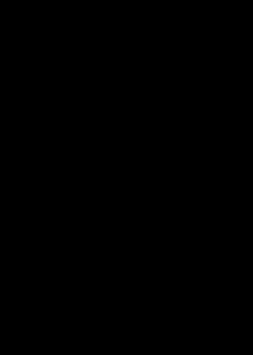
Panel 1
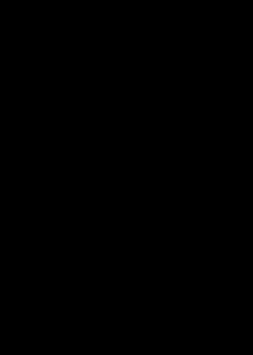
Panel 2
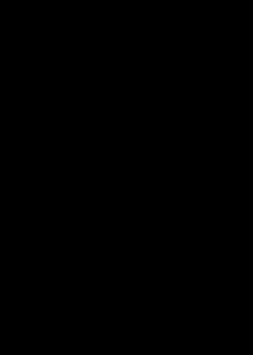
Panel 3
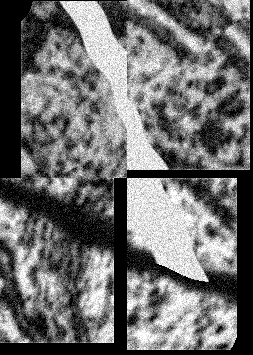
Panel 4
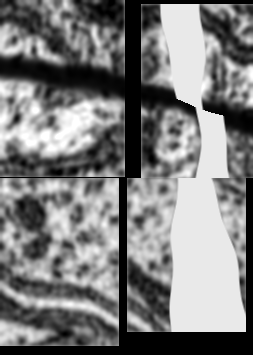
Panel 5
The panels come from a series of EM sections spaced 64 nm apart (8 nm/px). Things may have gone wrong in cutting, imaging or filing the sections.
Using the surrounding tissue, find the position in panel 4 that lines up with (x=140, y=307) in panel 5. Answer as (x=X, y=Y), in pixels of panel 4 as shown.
(x=127, y=18)

